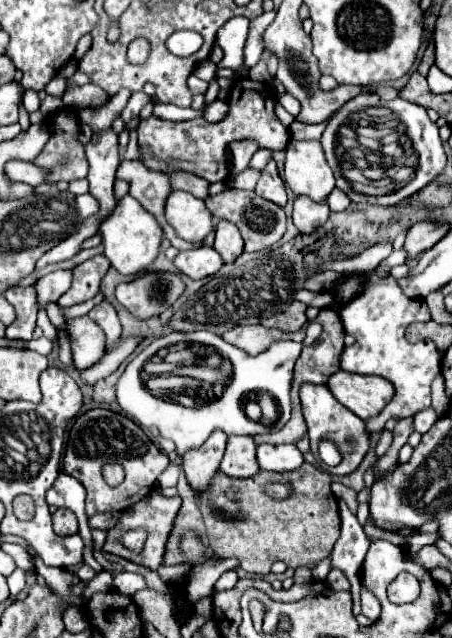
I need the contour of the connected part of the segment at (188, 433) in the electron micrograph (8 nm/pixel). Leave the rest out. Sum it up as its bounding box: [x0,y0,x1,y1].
[115,332,301,454]

